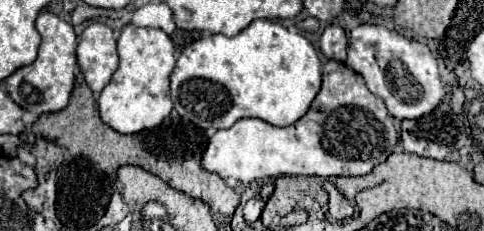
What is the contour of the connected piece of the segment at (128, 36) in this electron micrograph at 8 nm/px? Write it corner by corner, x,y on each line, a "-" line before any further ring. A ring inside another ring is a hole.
127,24
117,40
119,68
99,96
101,120
121,134
137,134
159,126
173,110
169,98
169,72
175,68
175,46
169,34
159,28

